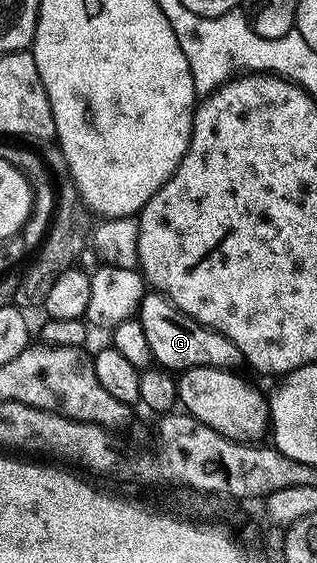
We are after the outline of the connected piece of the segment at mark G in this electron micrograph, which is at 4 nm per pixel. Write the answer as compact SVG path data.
M145 292L139 302L138 320L146 335L146 343L152 352L152 361L168 371L183 371L194 367L228 369L237 362L241 362L239 347L230 343L226 335L215 333L207 325L195 321L193 317L187 317L162 293Z

